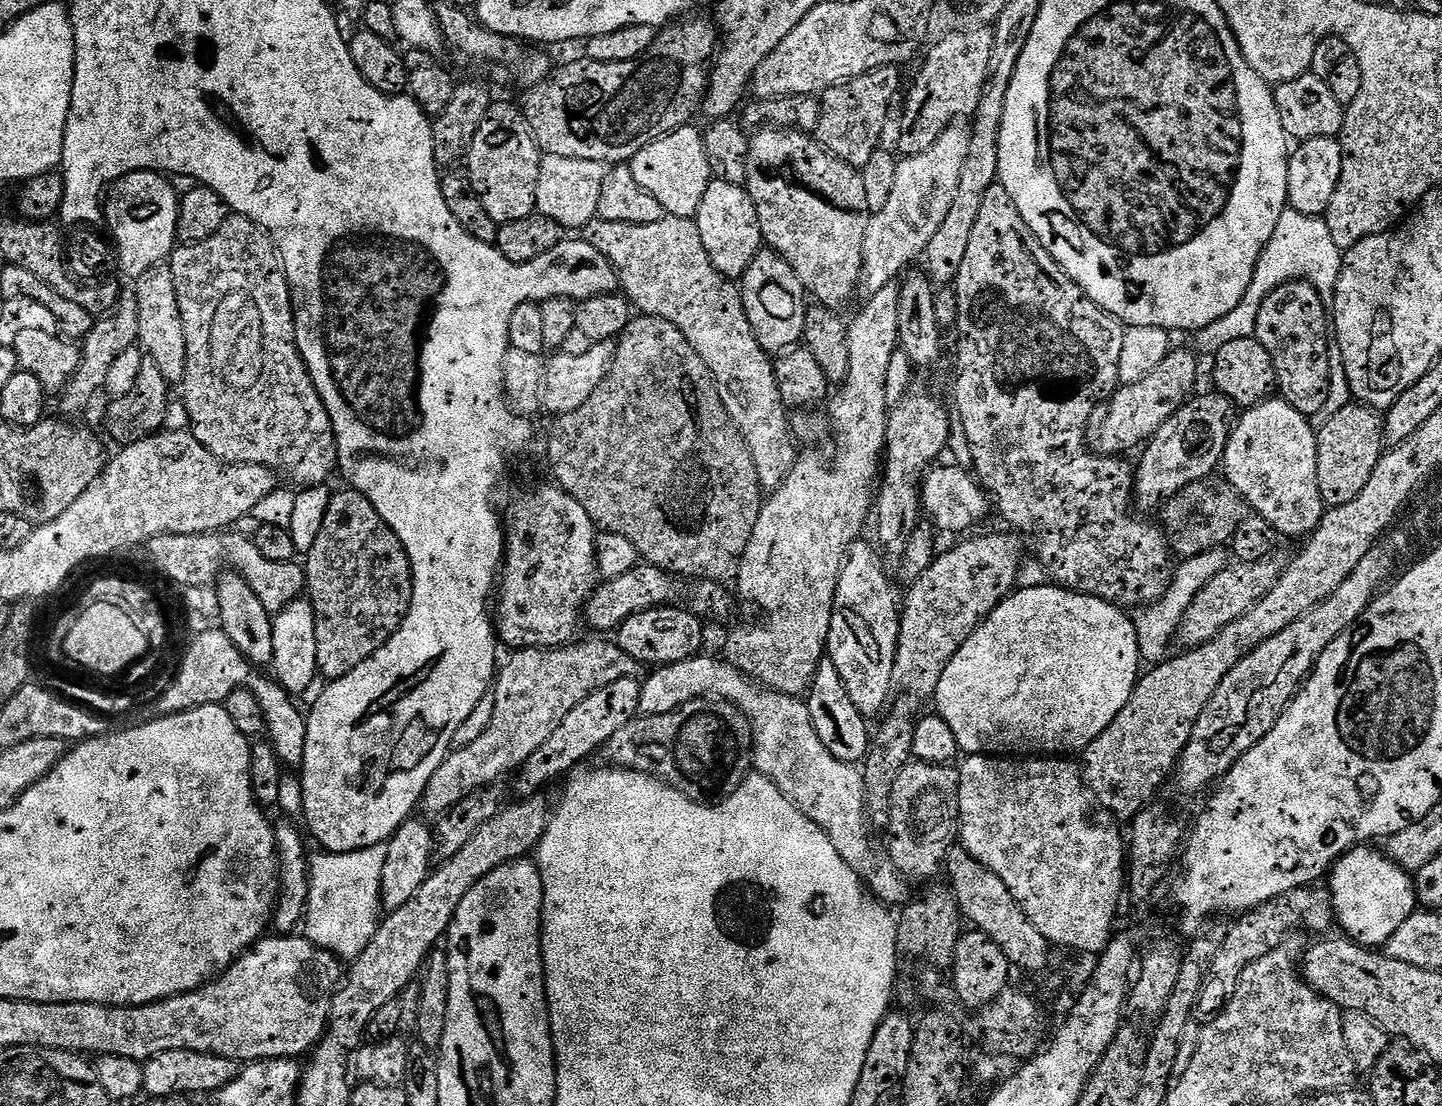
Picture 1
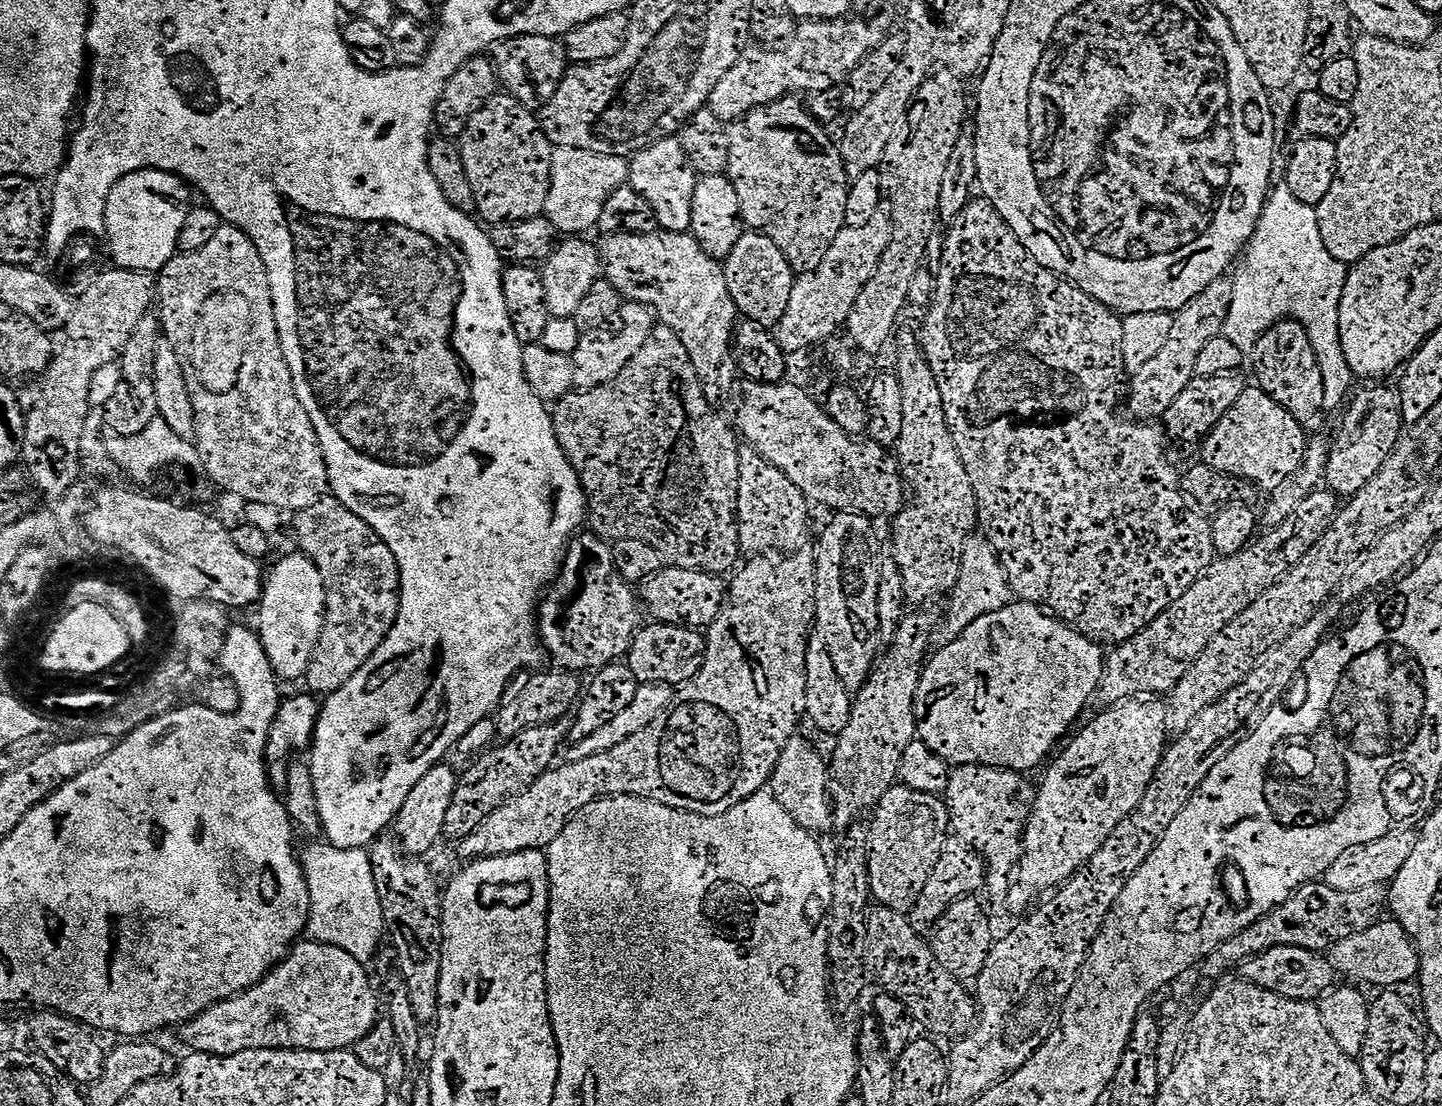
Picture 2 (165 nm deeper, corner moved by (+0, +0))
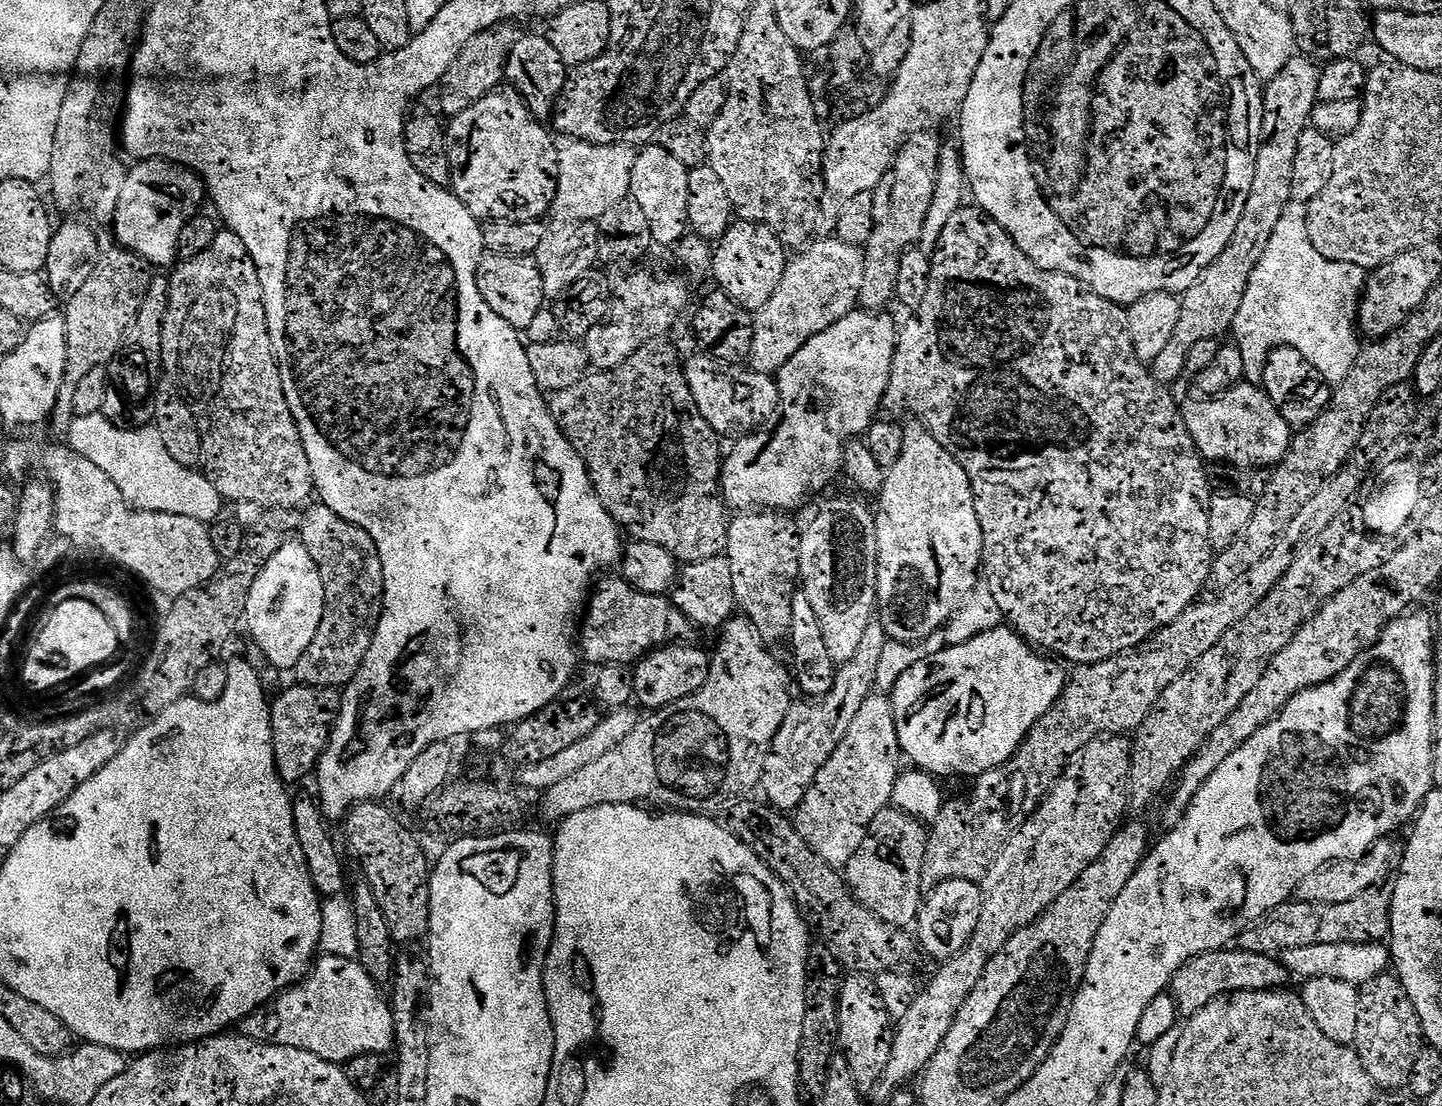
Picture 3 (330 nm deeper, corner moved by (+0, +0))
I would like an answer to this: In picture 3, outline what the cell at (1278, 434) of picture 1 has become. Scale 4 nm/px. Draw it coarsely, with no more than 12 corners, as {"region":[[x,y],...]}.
{"region":[[1241,382],[1183,409],[1208,462],[1272,470],[1294,430]]}

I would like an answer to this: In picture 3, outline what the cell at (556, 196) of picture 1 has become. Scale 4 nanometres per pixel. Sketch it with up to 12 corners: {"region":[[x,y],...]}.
{"region":[[556,140],[551,215],[598,222],[629,199],[637,149]]}

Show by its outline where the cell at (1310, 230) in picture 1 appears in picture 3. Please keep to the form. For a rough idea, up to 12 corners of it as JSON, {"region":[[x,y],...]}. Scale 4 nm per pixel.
{"region":[[1288,202],[1230,331],[1244,380],[1296,348],[1328,385],[1362,347],[1365,269]]}

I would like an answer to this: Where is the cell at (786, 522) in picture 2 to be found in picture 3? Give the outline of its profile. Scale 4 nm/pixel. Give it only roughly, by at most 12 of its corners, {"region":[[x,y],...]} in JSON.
{"region":[[733,515],[726,559],[739,611],[769,641],[789,631],[798,528]]}

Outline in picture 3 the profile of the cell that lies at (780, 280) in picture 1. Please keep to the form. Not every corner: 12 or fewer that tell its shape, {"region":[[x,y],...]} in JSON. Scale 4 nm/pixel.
{"region":[[737,219],[712,253],[719,291],[749,310],[774,294],[789,253]]}

